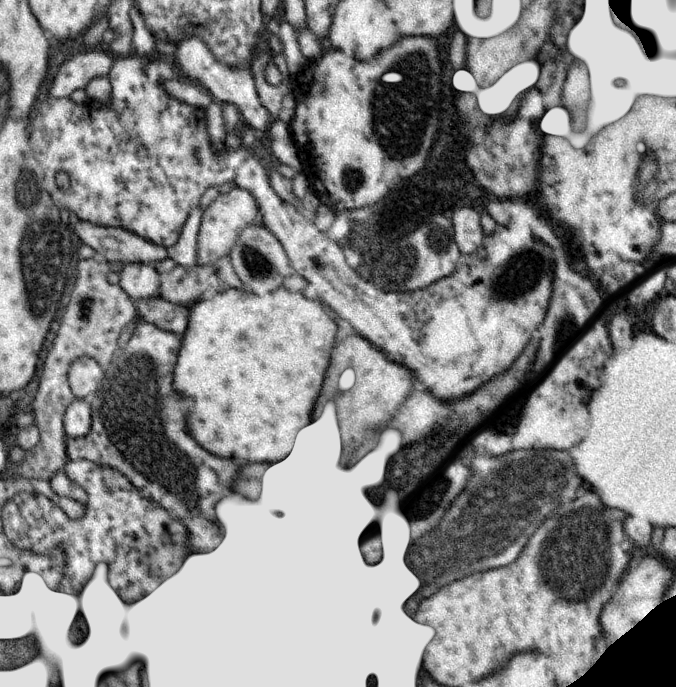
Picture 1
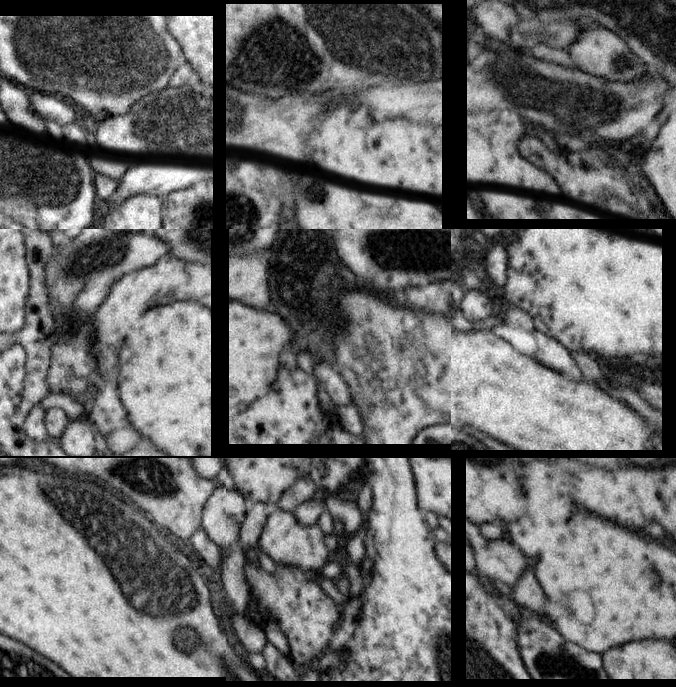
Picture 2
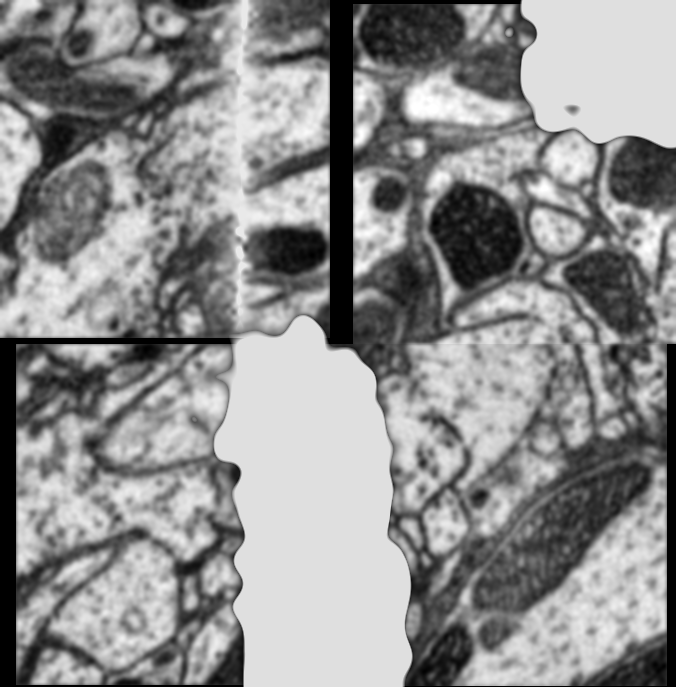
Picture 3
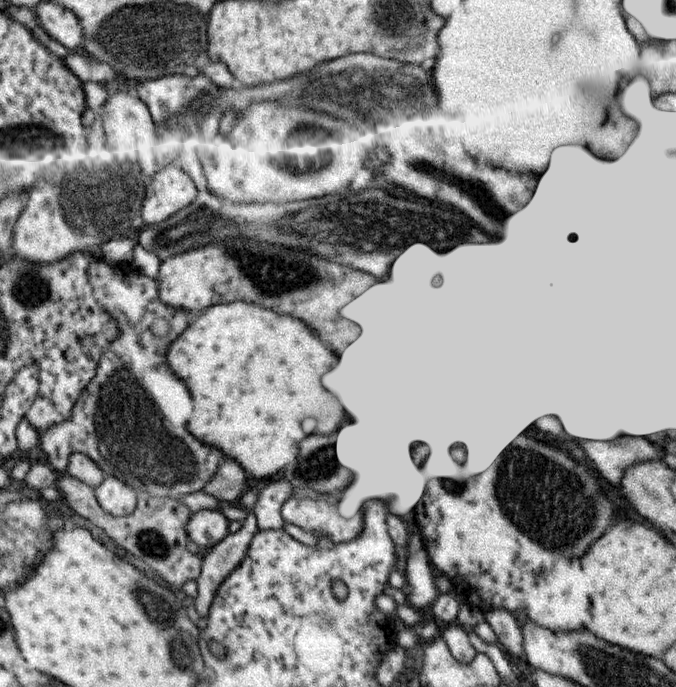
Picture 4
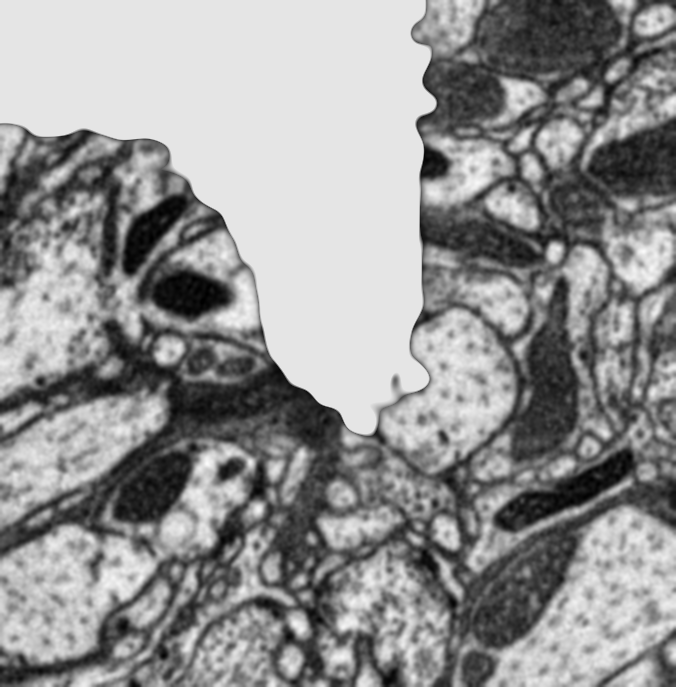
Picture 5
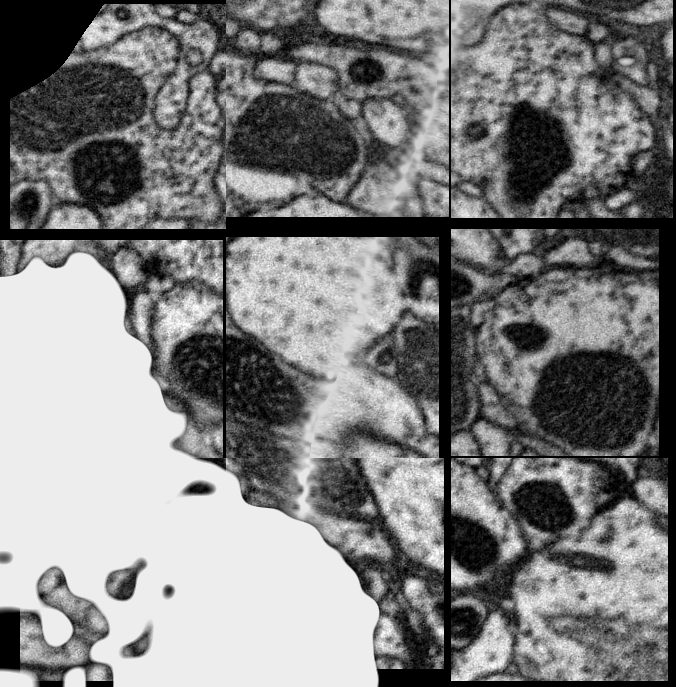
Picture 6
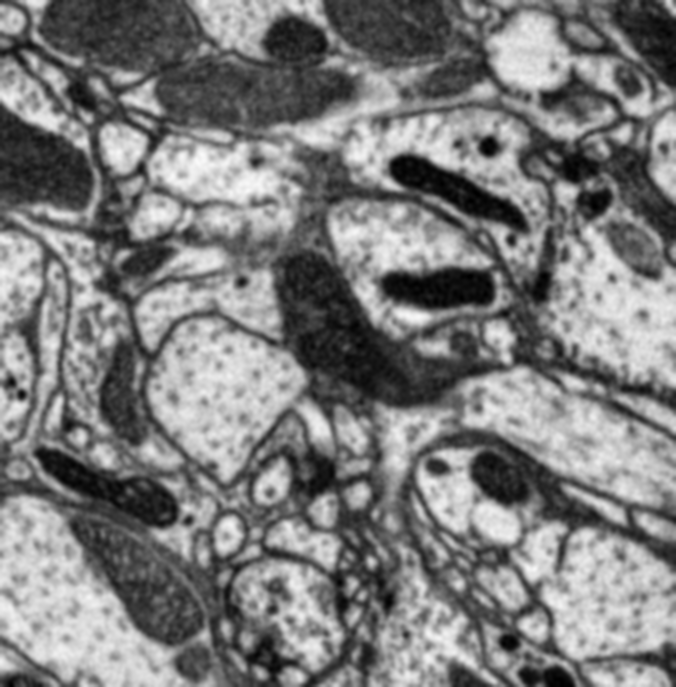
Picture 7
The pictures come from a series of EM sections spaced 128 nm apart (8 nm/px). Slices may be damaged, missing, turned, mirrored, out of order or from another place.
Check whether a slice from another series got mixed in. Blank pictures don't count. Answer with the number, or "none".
none

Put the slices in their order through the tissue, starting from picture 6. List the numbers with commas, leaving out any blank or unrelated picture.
6, 4, 1, 5, 7, 2, 3

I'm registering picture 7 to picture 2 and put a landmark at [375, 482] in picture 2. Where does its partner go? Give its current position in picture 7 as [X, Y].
[373, 497]

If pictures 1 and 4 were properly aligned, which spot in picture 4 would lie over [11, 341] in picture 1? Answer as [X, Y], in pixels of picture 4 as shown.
[77, 561]

